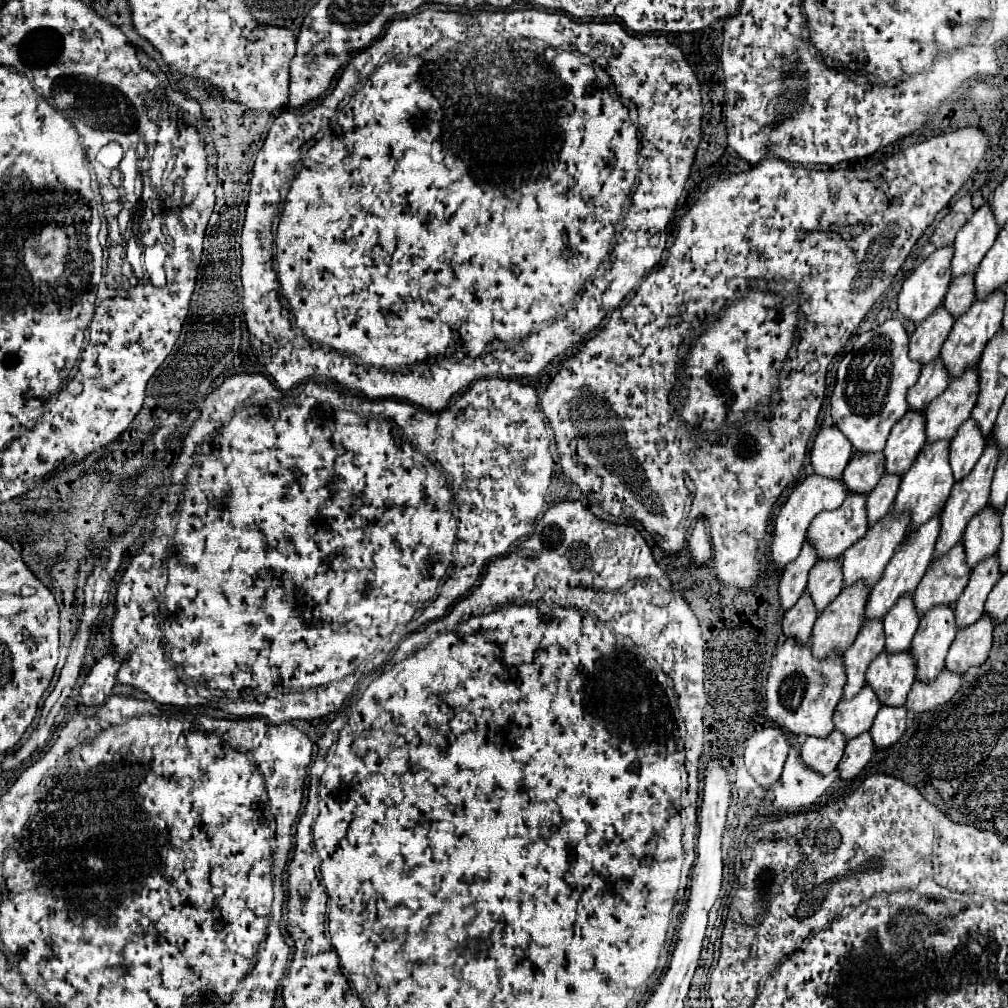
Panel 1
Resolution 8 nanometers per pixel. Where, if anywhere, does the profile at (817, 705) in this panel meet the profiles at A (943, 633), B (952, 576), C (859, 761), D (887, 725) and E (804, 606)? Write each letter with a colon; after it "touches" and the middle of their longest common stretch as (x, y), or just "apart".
A: apart
B: apart
C: apart
D: apart
E: touches (796, 640)

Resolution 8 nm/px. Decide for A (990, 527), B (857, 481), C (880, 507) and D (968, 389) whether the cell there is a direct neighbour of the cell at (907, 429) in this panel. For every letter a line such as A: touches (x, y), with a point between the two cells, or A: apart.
A: apart
B: touches (884, 462)
C: touches (893, 474)
D: touches (924, 427)

